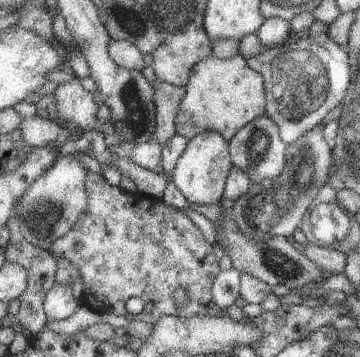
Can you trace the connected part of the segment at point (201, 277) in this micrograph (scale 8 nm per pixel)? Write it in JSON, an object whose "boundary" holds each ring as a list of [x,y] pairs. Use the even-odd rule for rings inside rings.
{"boundary":[[[86,171],[86,205],[74,225],[61,238],[54,240],[48,248],[48,252],[56,259],[68,260],[80,274],[83,283],[83,296],[81,303],[94,313],[111,313],[123,316],[132,321],[144,321],[154,324],[162,316],[188,317],[194,314],[210,314],[210,316],[226,316],[232,320],[246,320],[247,316],[240,308],[234,305],[218,310],[211,302],[210,286],[214,276],[220,274],[220,257],[216,256],[216,244],[204,236],[204,228],[200,224],[194,224],[174,207],[164,206],[162,202],[152,198],[140,198],[134,202],[134,194],[122,192],[116,186],[109,186],[105,180]],[[176,288],[188,290],[188,302],[184,306],[174,304],[172,292]],[[138,297],[144,308],[140,314],[130,316],[128,314],[128,300],[136,300]]]}

